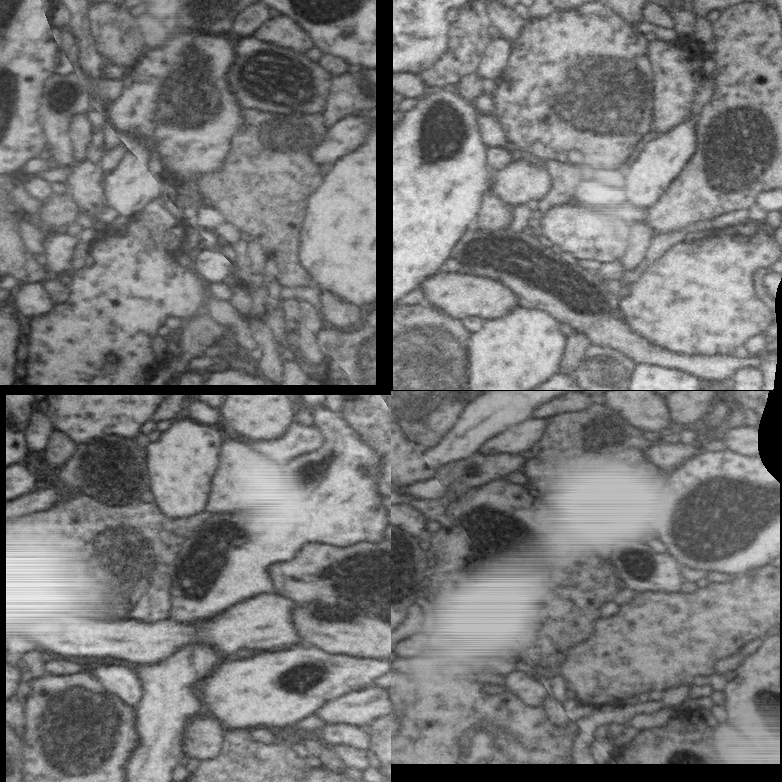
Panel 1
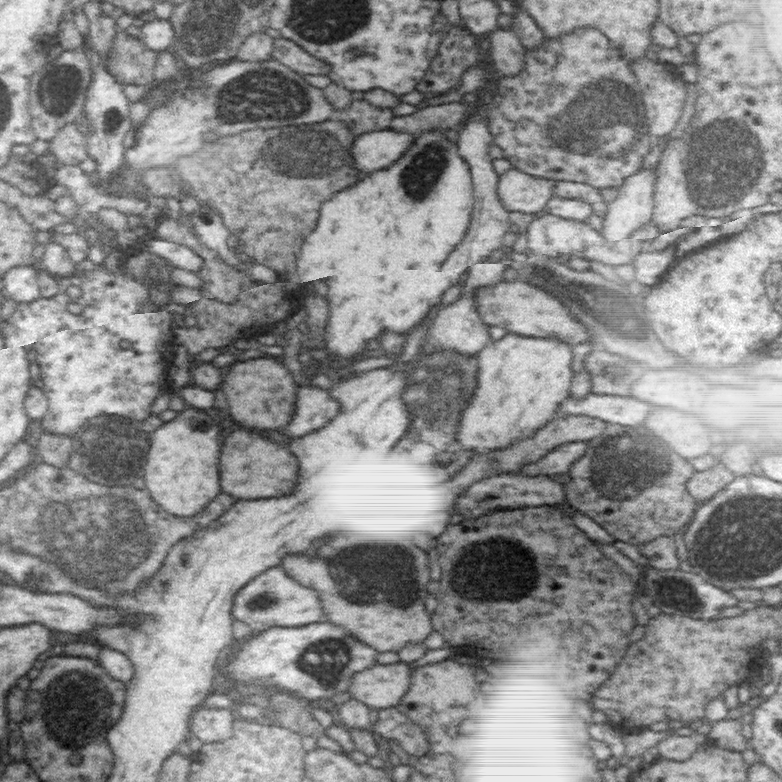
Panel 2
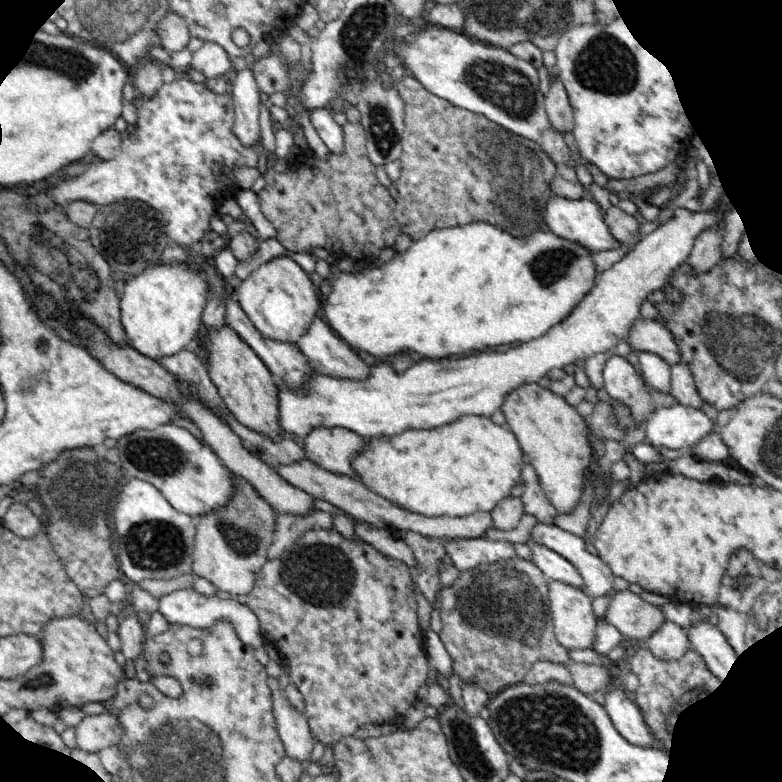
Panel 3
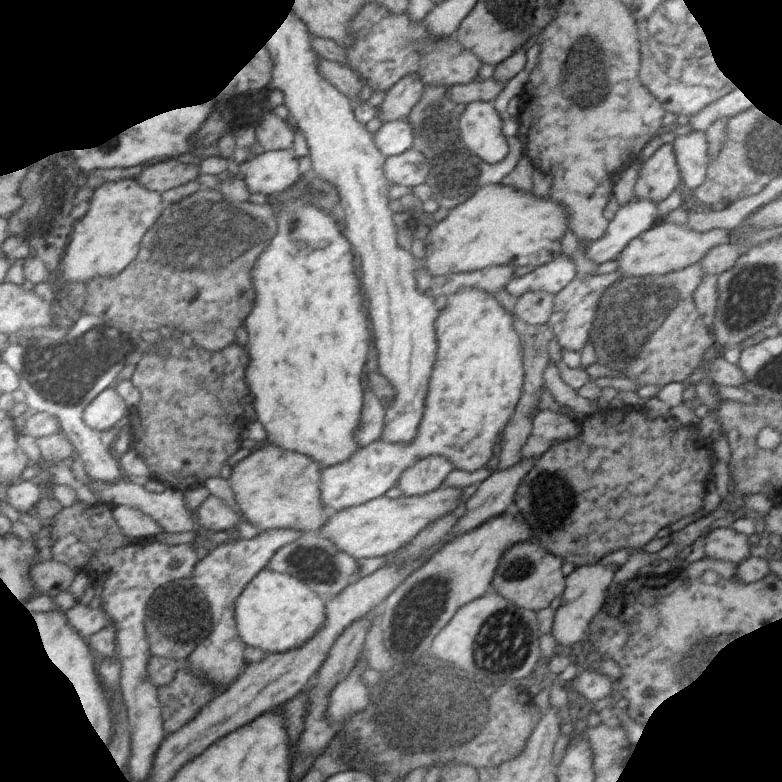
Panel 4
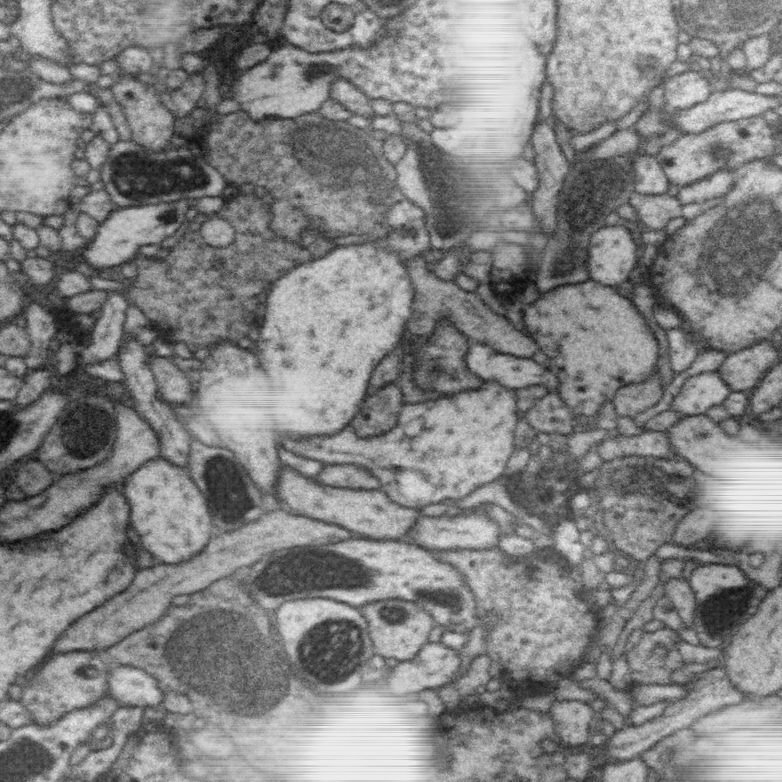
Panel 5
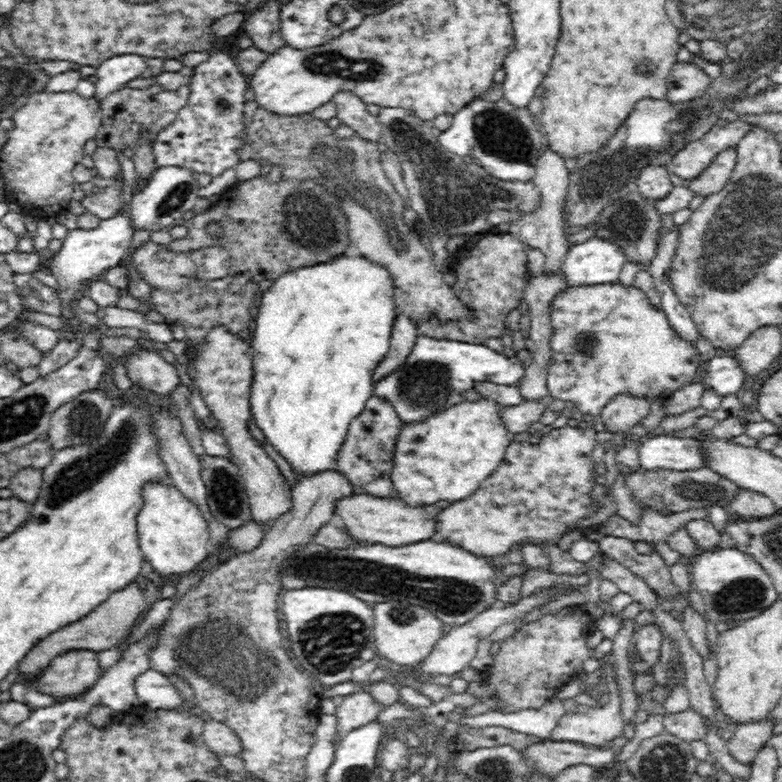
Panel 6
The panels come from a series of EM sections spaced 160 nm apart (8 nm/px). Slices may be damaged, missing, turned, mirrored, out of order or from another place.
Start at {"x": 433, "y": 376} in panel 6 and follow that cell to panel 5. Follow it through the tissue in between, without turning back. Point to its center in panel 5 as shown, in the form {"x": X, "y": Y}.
{"x": 488, "y": 364}

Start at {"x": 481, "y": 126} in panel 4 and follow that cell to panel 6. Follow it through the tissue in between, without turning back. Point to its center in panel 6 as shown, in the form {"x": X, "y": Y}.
{"x": 596, "y": 262}

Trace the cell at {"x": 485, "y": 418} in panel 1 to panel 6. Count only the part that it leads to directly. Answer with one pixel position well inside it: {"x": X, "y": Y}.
{"x": 725, "y": 375}

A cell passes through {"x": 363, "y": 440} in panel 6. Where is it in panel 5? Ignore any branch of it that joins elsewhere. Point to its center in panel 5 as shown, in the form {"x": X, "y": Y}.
{"x": 379, "y": 414}

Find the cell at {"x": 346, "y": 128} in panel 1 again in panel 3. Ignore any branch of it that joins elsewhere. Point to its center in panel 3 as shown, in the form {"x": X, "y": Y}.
{"x": 581, "y": 222}

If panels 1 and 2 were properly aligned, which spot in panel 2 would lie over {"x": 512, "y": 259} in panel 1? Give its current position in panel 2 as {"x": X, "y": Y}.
{"x": 533, "y": 267}

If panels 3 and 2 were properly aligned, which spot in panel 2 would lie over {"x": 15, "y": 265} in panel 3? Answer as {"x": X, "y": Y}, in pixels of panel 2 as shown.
{"x": 42, "y": 545}

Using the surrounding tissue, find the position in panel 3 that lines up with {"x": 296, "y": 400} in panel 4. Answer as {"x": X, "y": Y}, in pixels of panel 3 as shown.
{"x": 364, "y": 300}

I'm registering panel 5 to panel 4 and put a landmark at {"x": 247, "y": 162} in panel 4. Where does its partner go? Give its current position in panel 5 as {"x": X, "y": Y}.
{"x": 415, "y": 122}

